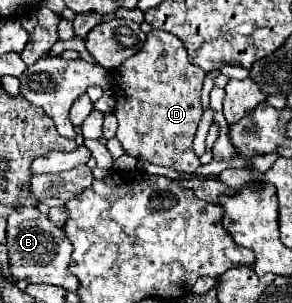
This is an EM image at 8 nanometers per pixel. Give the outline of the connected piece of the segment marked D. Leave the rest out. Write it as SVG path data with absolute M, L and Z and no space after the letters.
M152 29L144 47L112 71L118 93L114 115L118 119L118 141L136 159L194 173L200 167L192 151L192 139L202 117L200 91L204 71L188 61L186 49L172 33Z

